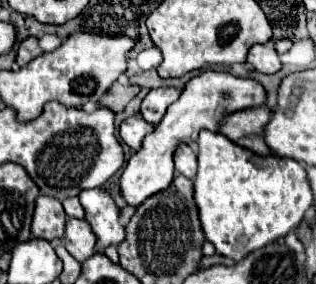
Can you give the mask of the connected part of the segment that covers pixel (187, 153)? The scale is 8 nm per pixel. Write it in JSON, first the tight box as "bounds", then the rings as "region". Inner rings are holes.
{"bounds":[174,144,198,178],"region":[[[188,144],[178,146],[178,150],[174,154],[174,164],[176,164],[176,170],[180,174],[184,174],[186,178],[194,178],[196,176],[196,170],[198,170],[196,152]]]}

